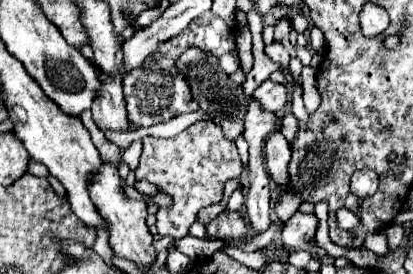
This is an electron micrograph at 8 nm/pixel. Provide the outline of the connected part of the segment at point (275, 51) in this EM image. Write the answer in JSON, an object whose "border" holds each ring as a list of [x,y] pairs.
{"border":[[[271,43],[271,45],[267,45],[265,47],[265,53],[267,53],[267,57],[273,61],[273,63],[277,63],[277,65],[281,65],[281,67],[287,67],[289,65],[289,53],[287,53],[287,49],[281,45],[281,43]]]}

